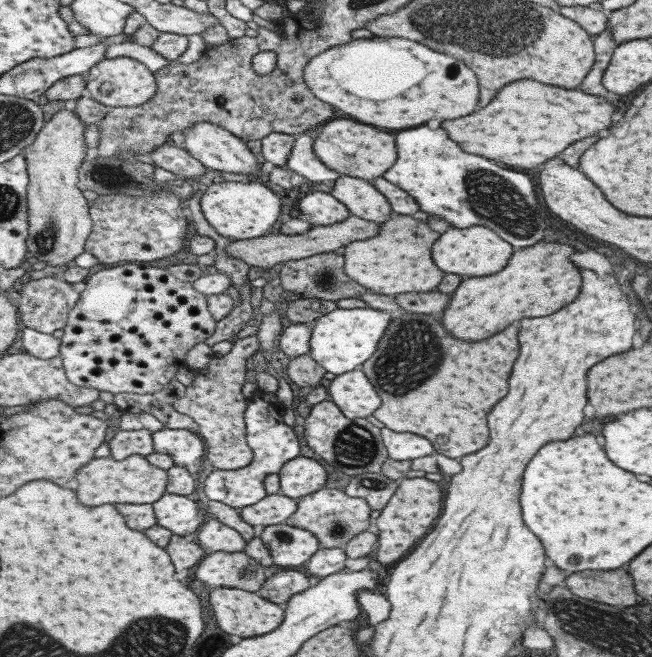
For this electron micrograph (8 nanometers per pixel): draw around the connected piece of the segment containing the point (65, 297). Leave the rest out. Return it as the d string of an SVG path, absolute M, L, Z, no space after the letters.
M50 276L30 280L19 290L16 300L19 325L51 334L65 326L69 309L77 299L78 294L69 282Z

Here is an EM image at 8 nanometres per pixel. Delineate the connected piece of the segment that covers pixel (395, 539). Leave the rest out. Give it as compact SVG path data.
M425 477L403 478L376 518L377 536L373 557L390 567L401 560L432 528L441 508L441 491L437 483Z

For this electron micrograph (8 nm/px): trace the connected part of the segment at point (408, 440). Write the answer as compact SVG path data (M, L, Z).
M382 427L380 428L380 437L389 459L410 461L413 458L433 454L431 444L425 438L419 438L415 434L391 432L388 428Z

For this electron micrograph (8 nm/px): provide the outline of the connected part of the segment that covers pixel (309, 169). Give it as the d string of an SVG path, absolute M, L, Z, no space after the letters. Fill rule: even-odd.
M308 135L297 138L285 162L285 168L303 176L303 179L310 185L335 181L340 174L321 164L312 154L311 146L312 140Z

